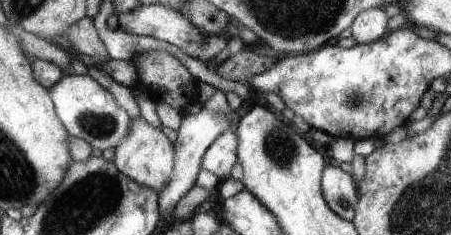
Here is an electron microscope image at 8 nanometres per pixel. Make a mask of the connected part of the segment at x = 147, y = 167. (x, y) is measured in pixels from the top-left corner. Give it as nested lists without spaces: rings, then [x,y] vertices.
[[[133,119],[132,133],[125,138],[120,146],[115,147],[115,157],[112,163],[116,165],[122,175],[128,176],[129,179],[136,180],[143,187],[149,187],[161,195],[165,187],[173,181],[173,143],[169,137],[161,131],[161,128],[153,127],[147,120]]]

